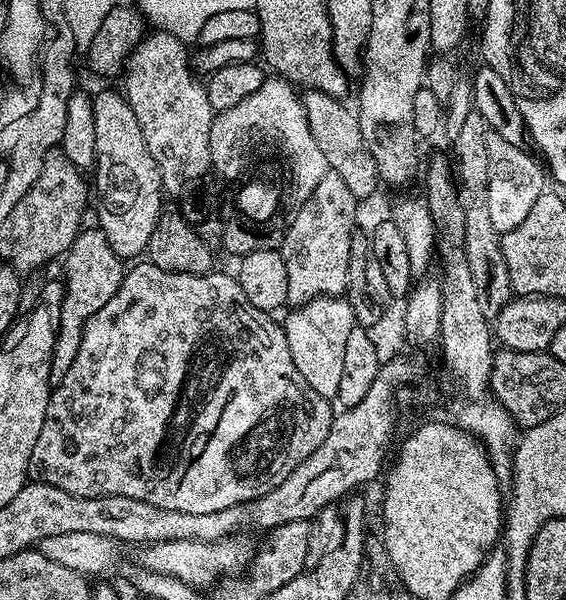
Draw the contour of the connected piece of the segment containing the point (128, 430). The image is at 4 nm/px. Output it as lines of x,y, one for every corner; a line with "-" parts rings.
138,260
131,266
134,267
131,270
129,267
123,273
116,296
112,296
112,300
108,300
108,304
104,304
104,308
100,308
92,320
88,320
76,360
72,360
72,368
68,368
68,372
64,372
64,380
53,387
48,412
44,416
44,428
40,428
36,448
32,448
29,477
52,484
77,498
128,496
132,500
156,504
156,508
193,514
220,512
220,508
232,508
232,504
256,500
264,496
264,492
272,492
284,484
286,477
304,460
308,460
308,456
312,456
320,444
324,444
324,436
328,436
335,415
335,411
330,410
328,399
320,396
320,392
313,390
304,376
296,372
292,352
288,352
285,329
279,323
277,326
267,311
248,304
248,296
244,296
233,273
168,272
149,260

